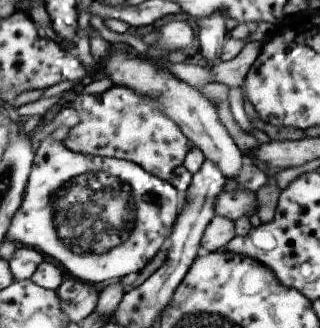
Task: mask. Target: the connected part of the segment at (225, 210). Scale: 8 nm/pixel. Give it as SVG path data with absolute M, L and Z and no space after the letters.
M221 189L216 197L214 212L217 216L223 216L235 221L241 215L249 216L255 213L257 207L256 194L247 190L231 190L225 192Z

